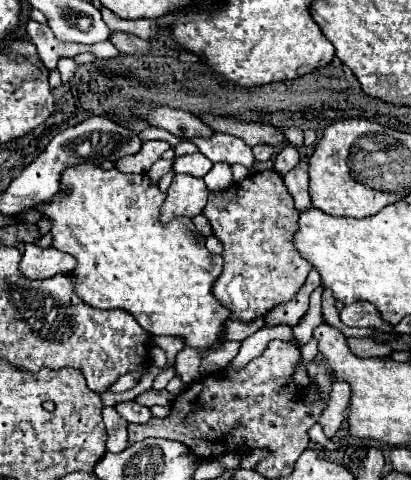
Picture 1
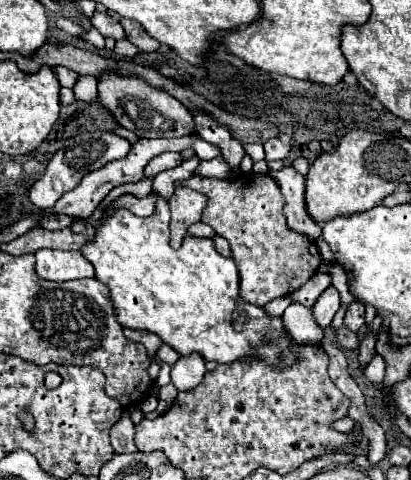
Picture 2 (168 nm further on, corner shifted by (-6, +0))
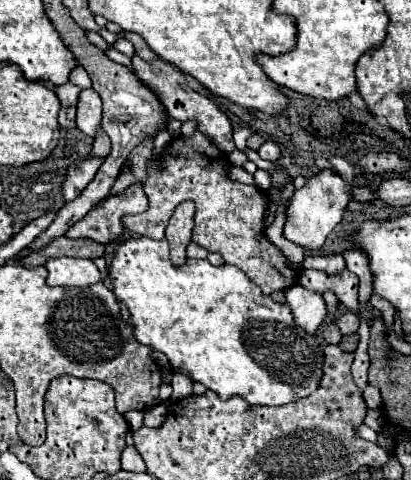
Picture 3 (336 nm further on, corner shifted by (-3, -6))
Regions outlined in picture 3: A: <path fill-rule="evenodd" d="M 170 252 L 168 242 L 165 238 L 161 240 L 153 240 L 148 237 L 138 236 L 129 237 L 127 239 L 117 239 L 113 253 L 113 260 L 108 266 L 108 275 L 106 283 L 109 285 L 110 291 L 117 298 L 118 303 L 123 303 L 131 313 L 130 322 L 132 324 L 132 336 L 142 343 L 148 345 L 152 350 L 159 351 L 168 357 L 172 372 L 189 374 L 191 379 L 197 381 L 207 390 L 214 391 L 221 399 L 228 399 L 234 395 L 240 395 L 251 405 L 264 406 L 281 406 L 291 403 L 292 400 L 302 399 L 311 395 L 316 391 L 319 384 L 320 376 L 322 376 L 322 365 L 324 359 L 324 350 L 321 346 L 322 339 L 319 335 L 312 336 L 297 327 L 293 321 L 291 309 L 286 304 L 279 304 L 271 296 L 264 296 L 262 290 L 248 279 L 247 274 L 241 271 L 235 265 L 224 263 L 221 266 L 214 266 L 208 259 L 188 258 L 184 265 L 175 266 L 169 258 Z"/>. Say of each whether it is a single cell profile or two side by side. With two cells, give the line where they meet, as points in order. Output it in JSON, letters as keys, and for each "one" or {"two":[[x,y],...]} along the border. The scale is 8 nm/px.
{"A":"one"}

